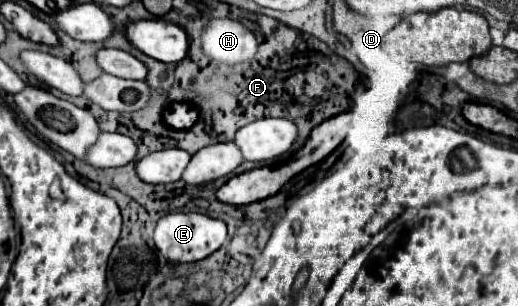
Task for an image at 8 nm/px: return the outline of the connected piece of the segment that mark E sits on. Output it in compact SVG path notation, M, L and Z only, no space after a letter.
M170 212L158 220L154 230L154 242L168 262L196 262L210 256L226 242L226 222L200 212Z

